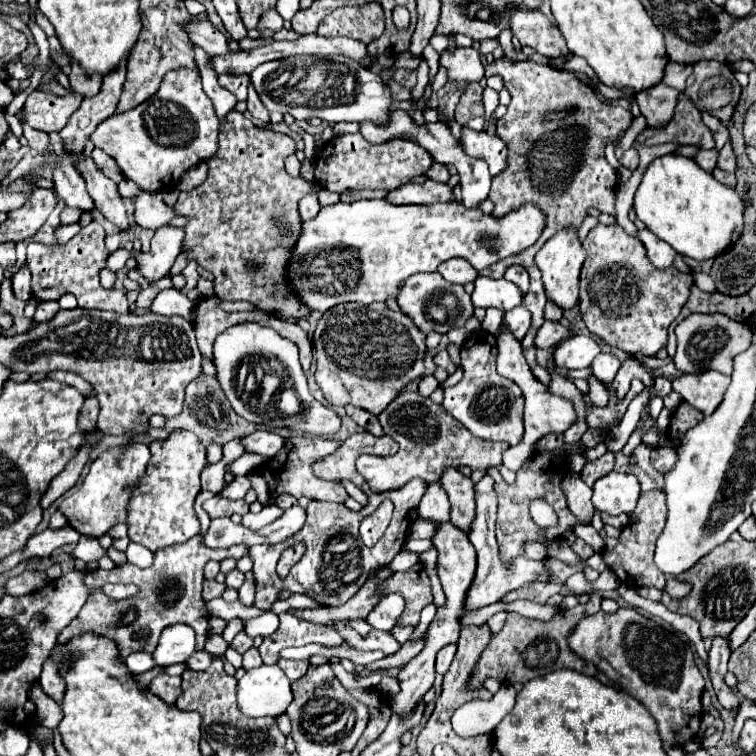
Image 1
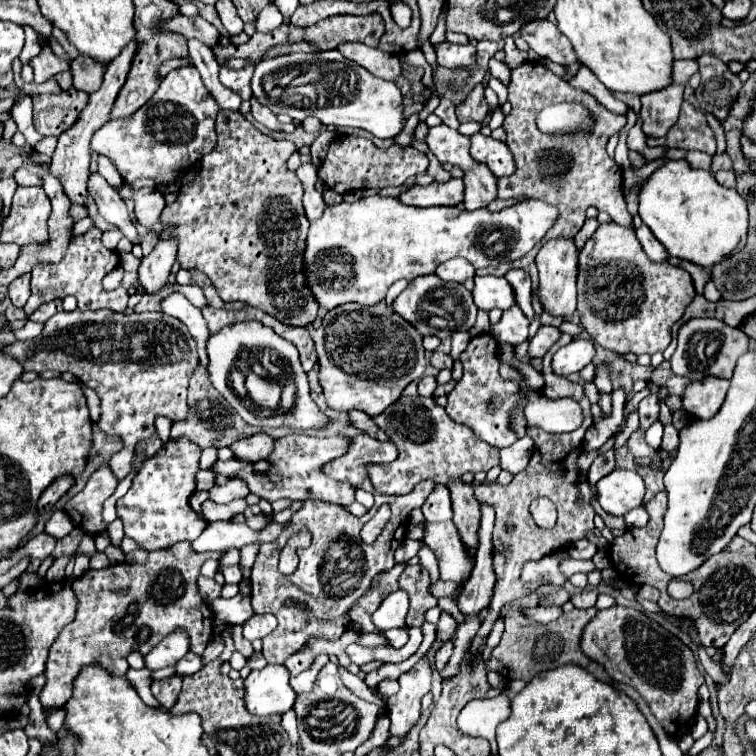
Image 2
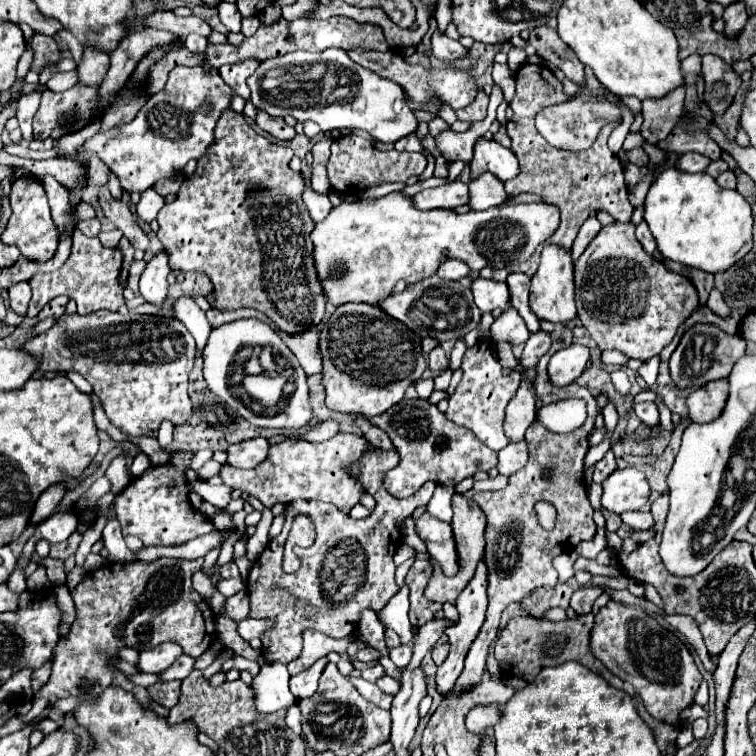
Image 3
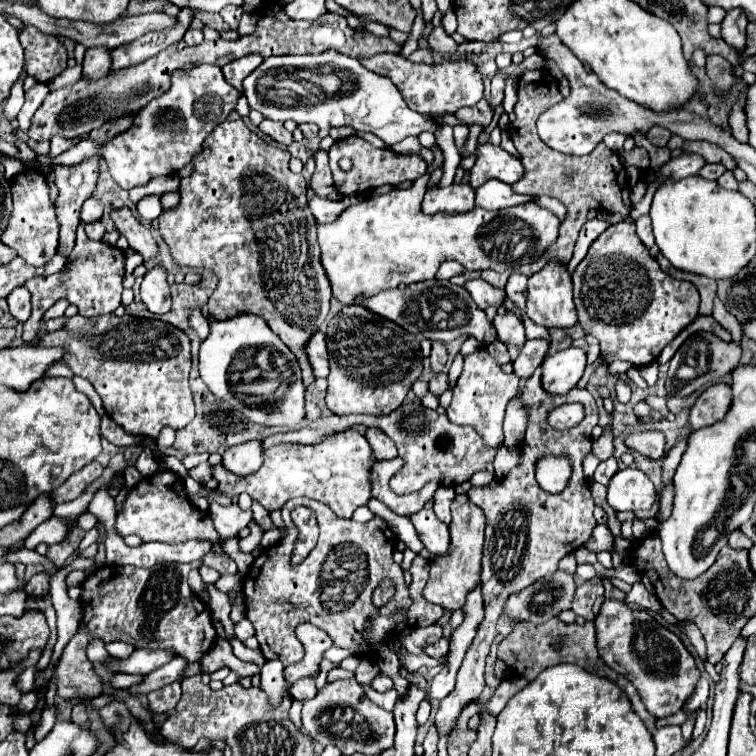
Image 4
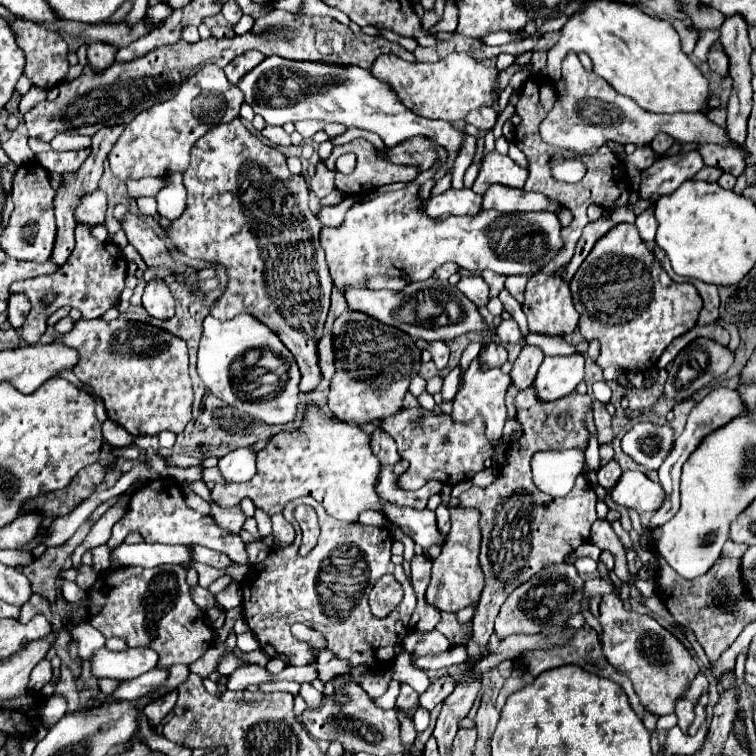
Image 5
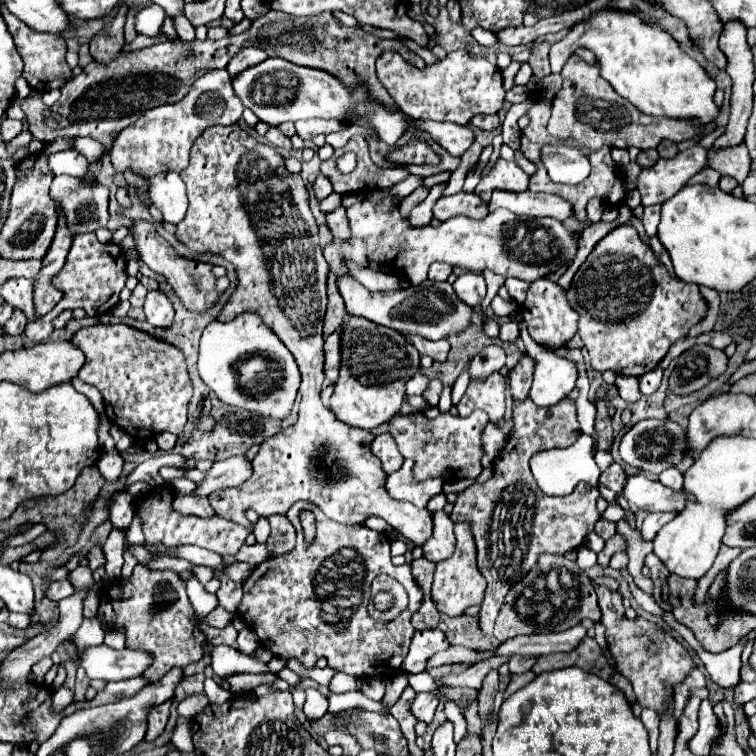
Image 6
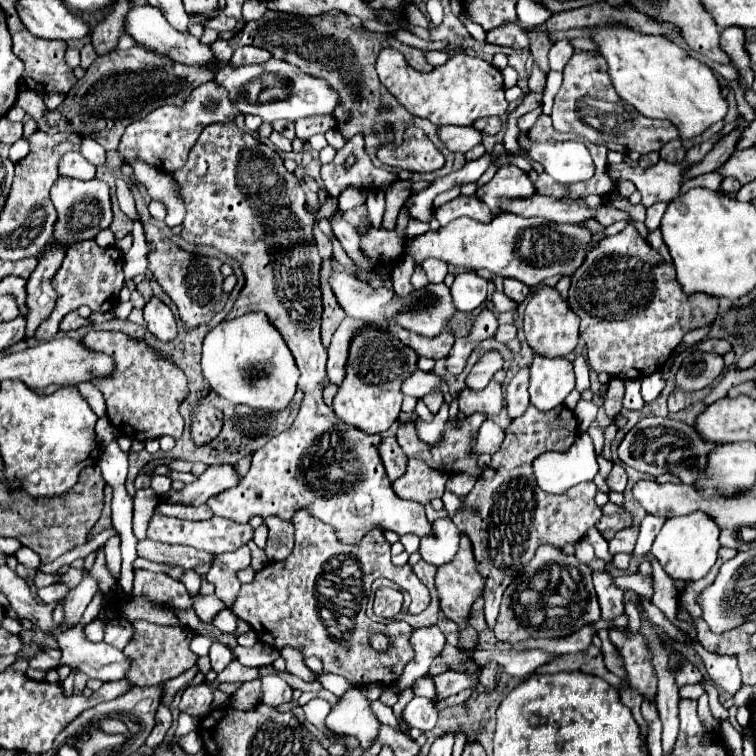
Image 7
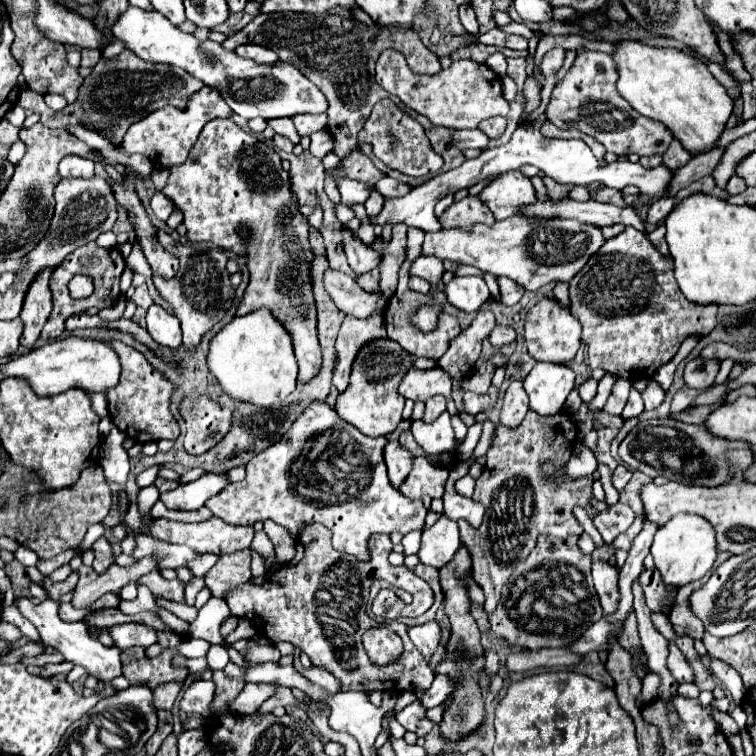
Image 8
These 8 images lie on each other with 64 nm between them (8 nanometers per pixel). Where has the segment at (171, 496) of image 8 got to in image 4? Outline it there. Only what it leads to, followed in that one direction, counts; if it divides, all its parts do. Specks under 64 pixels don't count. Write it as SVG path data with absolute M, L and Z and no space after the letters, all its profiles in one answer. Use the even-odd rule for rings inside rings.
M258 440L240 444L236 448L228 448L228 452L222 454L222 466L236 476L250 476L260 468L262 452L264 448Z

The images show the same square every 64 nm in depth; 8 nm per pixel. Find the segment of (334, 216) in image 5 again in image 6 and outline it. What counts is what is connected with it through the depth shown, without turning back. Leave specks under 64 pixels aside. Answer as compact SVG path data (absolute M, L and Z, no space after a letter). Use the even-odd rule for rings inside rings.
M342 206L326 216L326 224L336 238L350 240L350 226L348 226L348 220L346 220L346 210Z

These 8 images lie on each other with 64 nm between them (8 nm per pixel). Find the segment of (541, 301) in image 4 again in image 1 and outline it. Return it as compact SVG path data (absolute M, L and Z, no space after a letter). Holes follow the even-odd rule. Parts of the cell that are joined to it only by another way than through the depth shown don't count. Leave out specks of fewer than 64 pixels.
M572 228L564 230L564 232L556 232L536 254L536 264L542 272L546 298L550 302L554 302L560 310L570 310L578 302L578 280L580 280L580 268L584 264L584 256L586 256L586 252L578 240L576 230L572 230Z

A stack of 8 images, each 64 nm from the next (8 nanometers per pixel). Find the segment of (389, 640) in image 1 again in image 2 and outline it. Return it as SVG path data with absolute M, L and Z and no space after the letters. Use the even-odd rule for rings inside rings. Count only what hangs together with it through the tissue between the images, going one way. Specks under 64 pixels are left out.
M360 634L358 644L360 646L386 646L388 642L386 642L384 634Z

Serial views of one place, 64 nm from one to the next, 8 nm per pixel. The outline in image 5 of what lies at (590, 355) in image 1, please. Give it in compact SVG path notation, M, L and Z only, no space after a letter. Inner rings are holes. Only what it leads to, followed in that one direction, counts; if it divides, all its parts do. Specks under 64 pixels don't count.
M544 356L544 362L536 374L534 390L540 402L558 400L582 382L584 378L584 358L574 356Z

